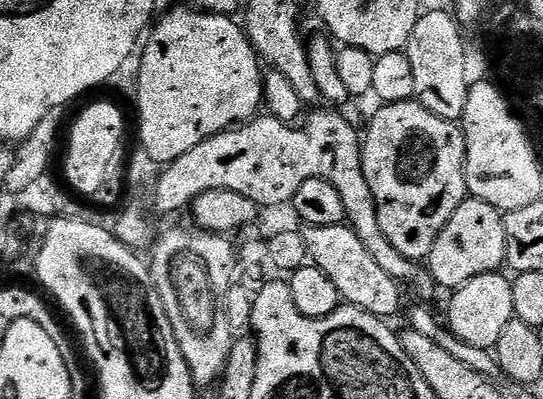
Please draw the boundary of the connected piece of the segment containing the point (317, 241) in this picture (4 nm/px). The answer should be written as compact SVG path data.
M345 224L329 225L327 228L305 226L302 234L308 246L310 261L335 284L348 305L358 307L382 320L390 319L398 312L400 283L383 271L368 255L367 248L364 248L363 242L355 236L352 227Z

